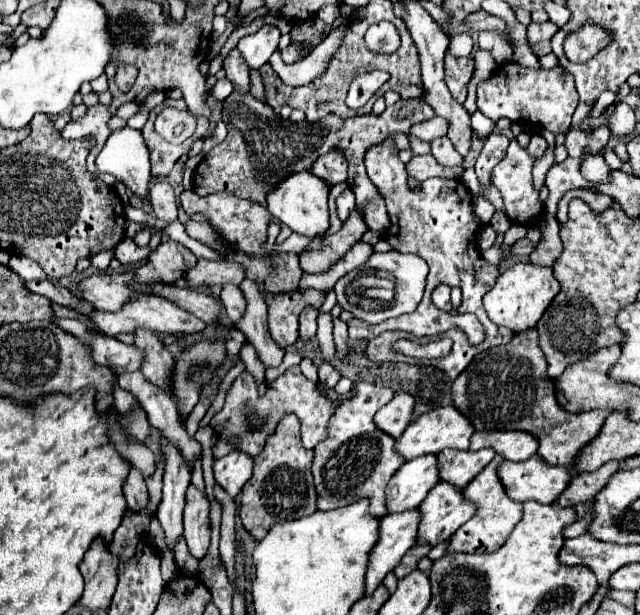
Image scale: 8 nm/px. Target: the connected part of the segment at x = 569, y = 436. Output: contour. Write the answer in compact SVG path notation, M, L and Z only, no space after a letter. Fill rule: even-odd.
M530 328L528 332L516 334L508 344L490 348L486 352L480 352L476 356L476 364L470 364L452 384L452 396L454 396L454 406L470 418L472 426L476 430L524 430L530 432L538 438L538 454L552 466L562 466L570 468L574 472L574 462L580 450L590 444L600 428L604 426L604 420L612 414L608 410L590 410L590 412L578 412L570 414L564 408L560 408L560 402L556 400L554 394L554 382L546 374L546 360L544 354L538 346L538 332L536 328Z

